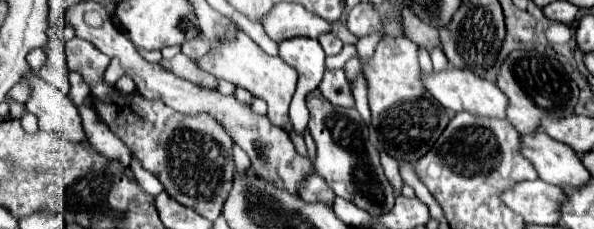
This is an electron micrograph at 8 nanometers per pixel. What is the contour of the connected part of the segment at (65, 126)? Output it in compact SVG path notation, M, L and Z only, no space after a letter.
M27 71L25 79L31 85L31 99L25 103L25 107L39 119L39 129L57 133L65 141L85 143L87 137L81 127L81 115L69 97L39 79L33 71Z

